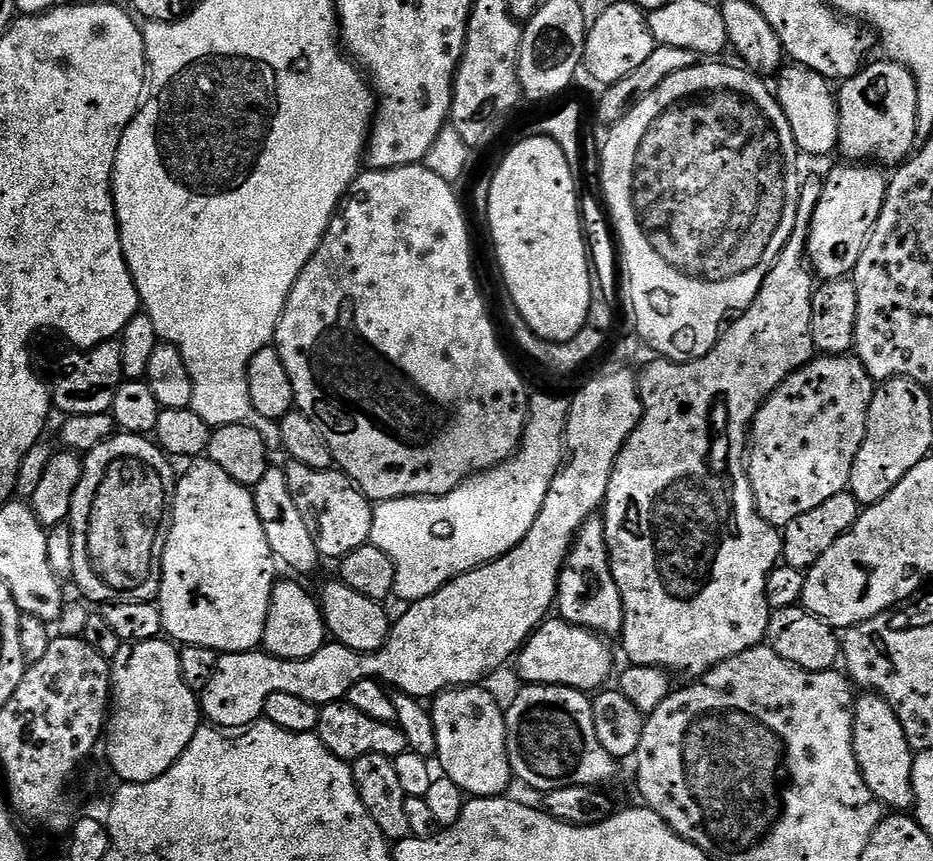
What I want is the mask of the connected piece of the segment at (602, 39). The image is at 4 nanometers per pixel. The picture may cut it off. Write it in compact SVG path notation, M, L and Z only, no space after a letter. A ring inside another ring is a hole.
M634 2L612 4L597 20L591 21L584 43L583 71L589 72L600 86L607 86L634 74L658 47L648 25L648 17Z

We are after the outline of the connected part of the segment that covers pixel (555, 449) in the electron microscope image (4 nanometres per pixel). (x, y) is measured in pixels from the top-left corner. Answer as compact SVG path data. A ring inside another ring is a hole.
M548 392L531 393L528 402L528 421L524 437L515 454L506 462L485 472L478 472L450 490L445 496L404 496L401 500L382 500L372 510L372 538L370 543L378 546L390 562L394 562L395 599L411 602L421 600L446 586L455 576L461 576L475 568L489 564L514 550L530 534L542 502L550 490L550 482L556 477L566 456L564 432L568 428L569 401Z

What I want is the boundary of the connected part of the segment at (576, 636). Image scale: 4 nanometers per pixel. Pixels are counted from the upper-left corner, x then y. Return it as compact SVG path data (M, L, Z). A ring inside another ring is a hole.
M548 618L525 640L514 665L525 685L557 684L592 694L607 685L604 683L612 672L612 652L603 643L607 644L589 628L579 628L559 618Z

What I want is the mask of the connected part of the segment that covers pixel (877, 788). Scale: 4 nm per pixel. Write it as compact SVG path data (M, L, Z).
M875 694L860 695L855 697L852 710L852 745L862 778L885 809L911 809L916 802L912 789L914 753L908 744L906 730L902 730L898 714L894 714L890 702L886 702L884 697Z

